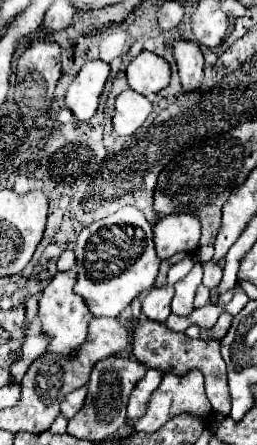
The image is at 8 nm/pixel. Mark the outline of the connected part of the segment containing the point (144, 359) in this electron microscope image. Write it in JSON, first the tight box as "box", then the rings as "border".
{"box":[133,319,231,415],"border":[[[149,319],[133,321],[133,327],[135,327],[135,331],[133,331],[133,353],[143,365],[161,369],[165,373],[171,367],[171,371],[175,371],[179,375],[183,375],[189,369],[198,368],[205,375],[205,391],[207,391],[207,397],[213,405],[213,411],[221,413],[221,415],[229,413],[231,397],[229,397],[226,363],[220,353],[220,340],[210,338],[207,342],[203,339],[189,339],[185,333],[175,333],[175,331],[167,329],[163,323],[149,321]]]}

